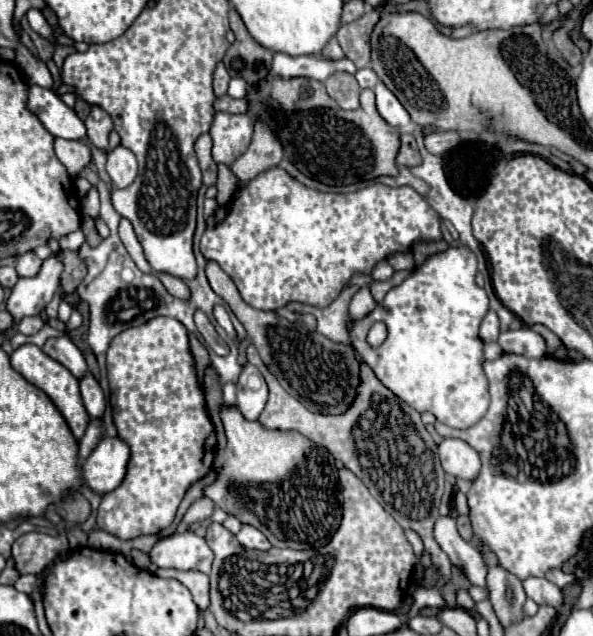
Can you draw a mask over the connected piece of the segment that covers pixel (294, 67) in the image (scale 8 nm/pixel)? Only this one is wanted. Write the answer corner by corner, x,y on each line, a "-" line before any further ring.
275,53
269,77
273,75
281,75
285,79
287,77
311,77
317,81
327,81
337,71
355,73
357,67
347,57
343,59
327,59
327,57
317,57
317,55
291,57
287,53

